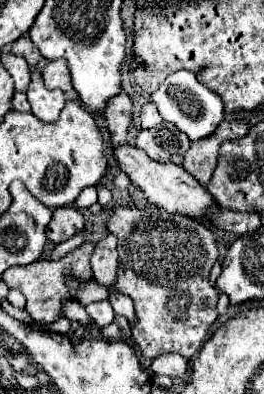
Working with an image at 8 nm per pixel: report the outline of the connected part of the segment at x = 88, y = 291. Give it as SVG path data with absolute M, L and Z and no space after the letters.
M93 281L93 283L87 283L87 285L77 285L75 297L83 305L89 305L91 301L103 301L103 299L107 299L109 297L109 289Z

